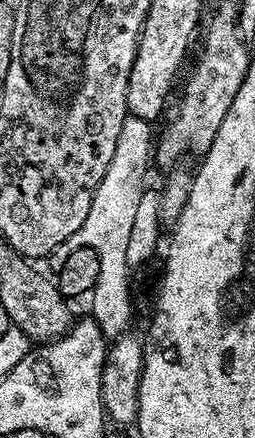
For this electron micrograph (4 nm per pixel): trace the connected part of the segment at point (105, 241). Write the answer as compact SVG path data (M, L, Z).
M130 114L125 117L111 164L92 197L90 212L87 213L86 220L80 228L72 234L73 248L93 248L99 257L99 275L90 291L89 300L93 309L92 318L100 326L102 336L109 341L126 334L130 330L129 325L133 317L128 279L131 268L127 265L128 237L131 234L136 206L139 205L139 199L145 190L145 167L151 163L151 129L152 124L148 121Z

